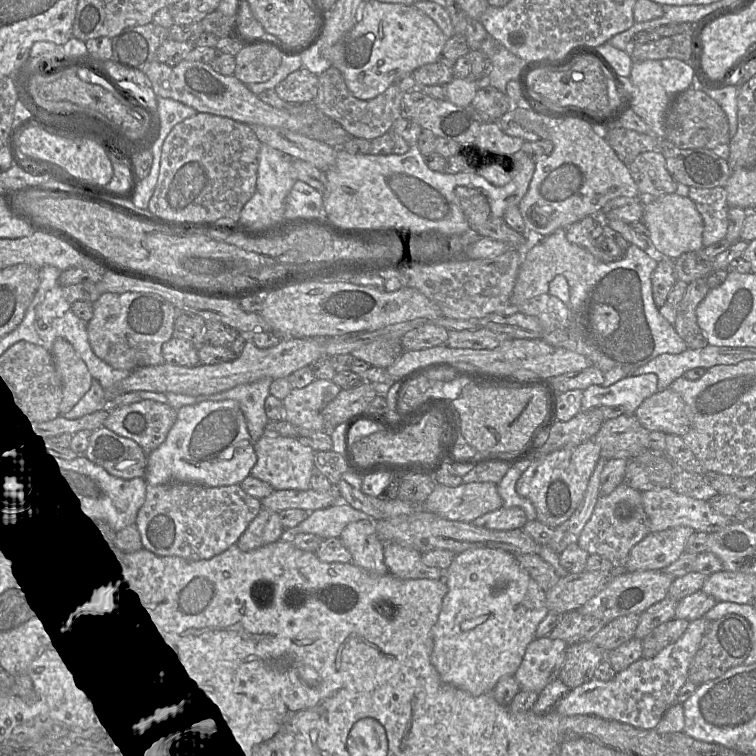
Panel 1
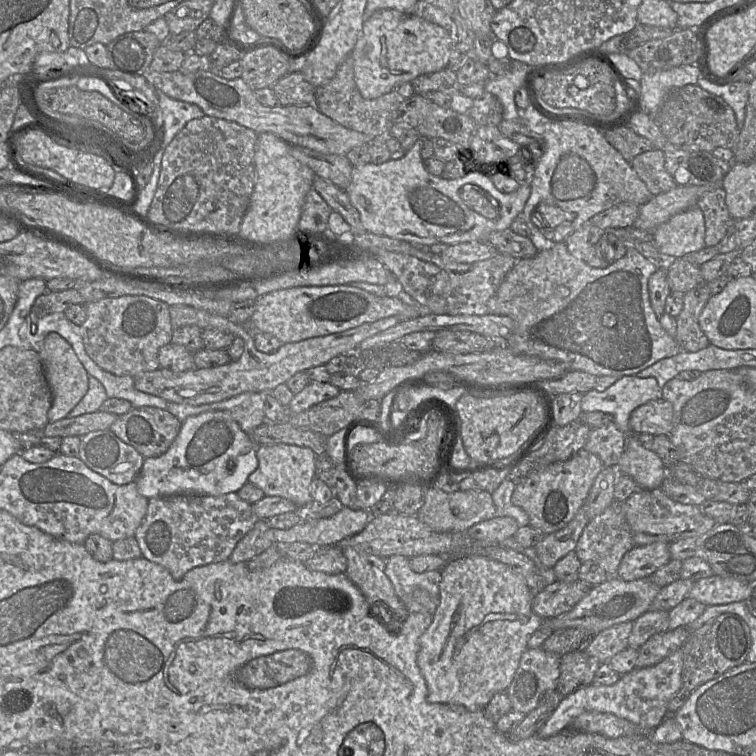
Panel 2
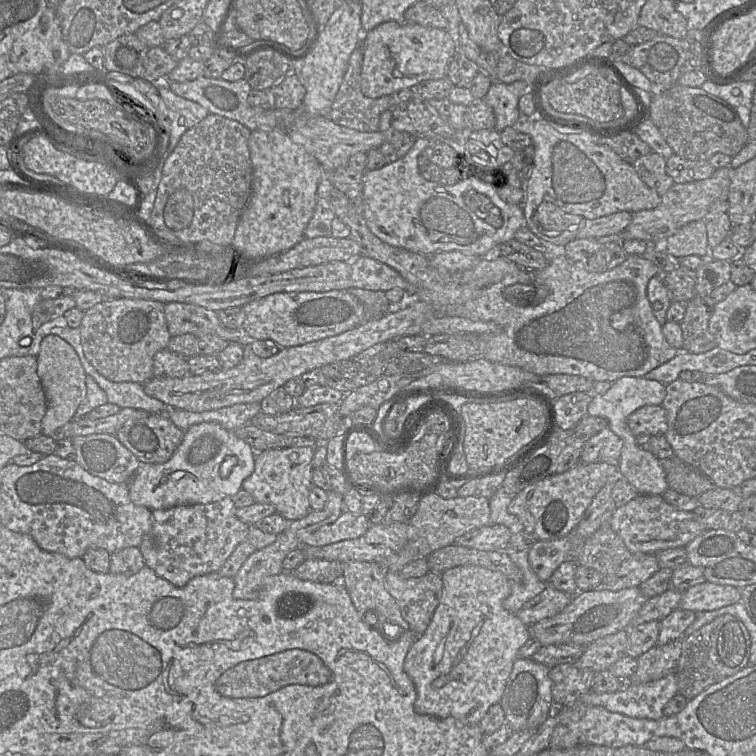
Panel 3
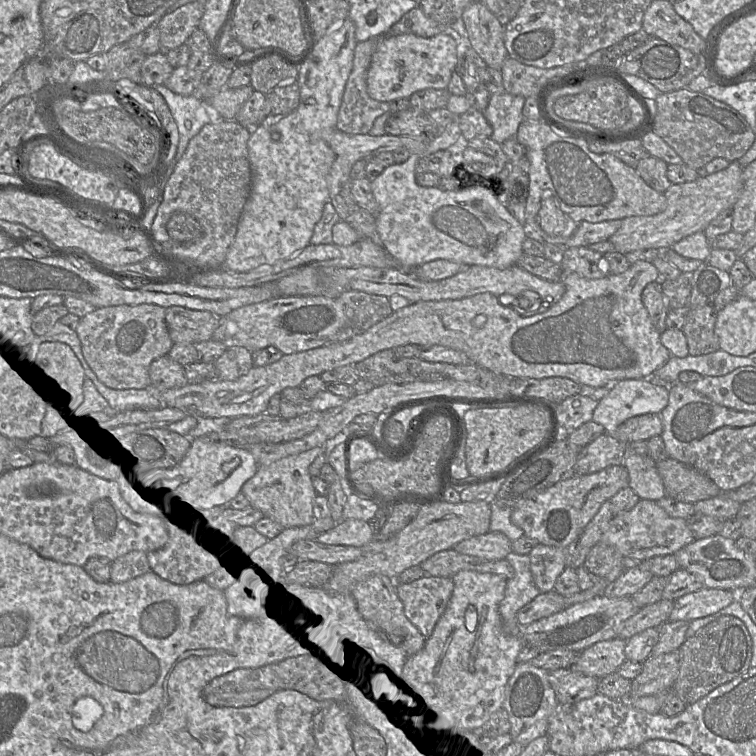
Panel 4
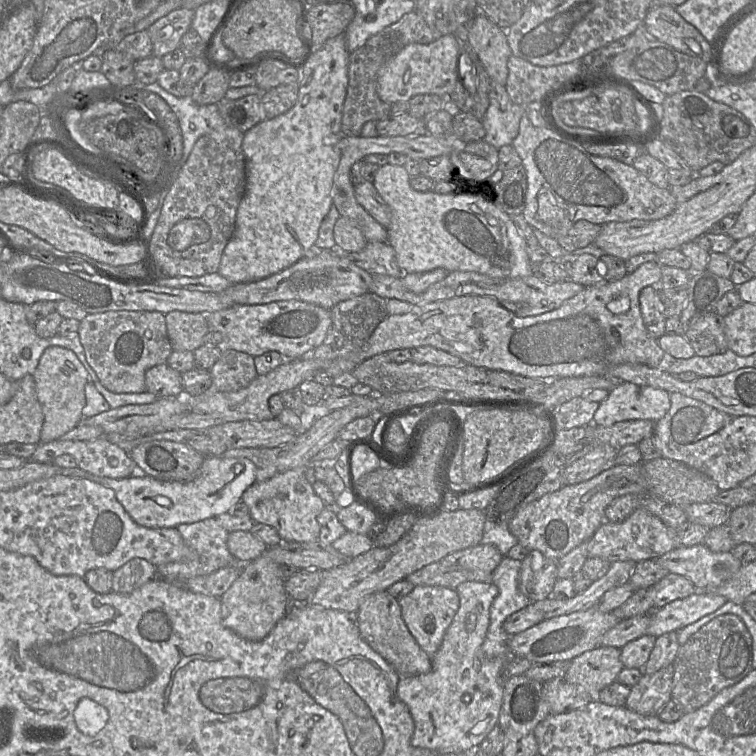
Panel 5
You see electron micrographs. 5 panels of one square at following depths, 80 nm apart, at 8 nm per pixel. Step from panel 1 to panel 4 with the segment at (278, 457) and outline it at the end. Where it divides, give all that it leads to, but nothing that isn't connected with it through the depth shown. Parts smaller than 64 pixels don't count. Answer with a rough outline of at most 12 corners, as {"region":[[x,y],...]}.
{"region":[[318,446],[243,485],[251,507],[284,529],[311,524]]}

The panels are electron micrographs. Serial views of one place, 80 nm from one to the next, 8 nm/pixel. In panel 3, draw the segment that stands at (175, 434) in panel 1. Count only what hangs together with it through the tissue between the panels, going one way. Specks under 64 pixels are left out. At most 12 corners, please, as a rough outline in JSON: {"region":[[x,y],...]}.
{"region":[[202,422],[172,457],[142,464],[129,495],[150,510],[233,497],[256,451]]}

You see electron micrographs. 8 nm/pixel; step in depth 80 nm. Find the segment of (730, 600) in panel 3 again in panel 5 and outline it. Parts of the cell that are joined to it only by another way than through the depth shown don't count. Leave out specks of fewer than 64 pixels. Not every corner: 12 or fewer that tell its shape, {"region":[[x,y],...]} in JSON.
{"region":[[696,591],[650,613],[659,637],[715,612],[728,600]]}

